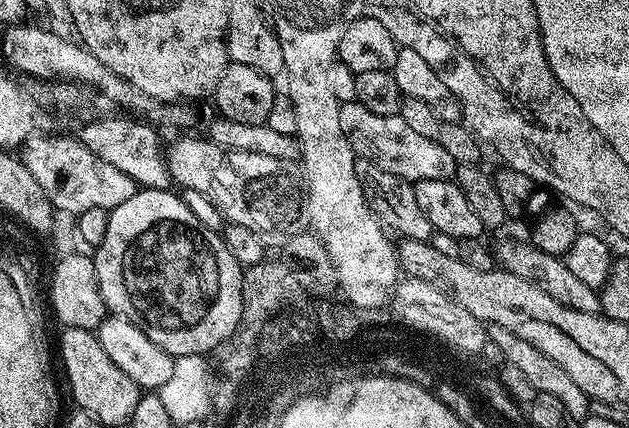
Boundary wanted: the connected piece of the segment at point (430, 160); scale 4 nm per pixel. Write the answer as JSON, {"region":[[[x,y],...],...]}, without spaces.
{"region":[[[354,102],[342,104],[339,110],[339,126],[343,126],[343,134],[349,139],[354,153],[360,159],[369,160],[375,166],[387,170],[387,174],[395,174],[410,182],[419,180],[453,180],[457,163],[439,142],[431,142],[431,138],[422,138],[401,115],[384,116],[372,113],[367,106]]]}

